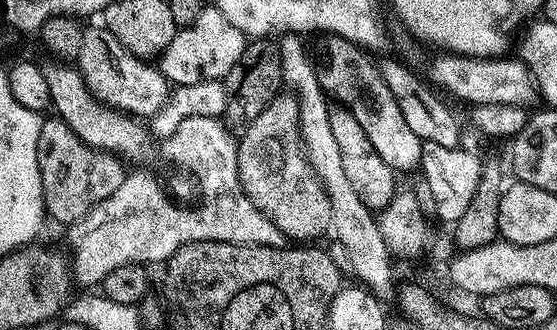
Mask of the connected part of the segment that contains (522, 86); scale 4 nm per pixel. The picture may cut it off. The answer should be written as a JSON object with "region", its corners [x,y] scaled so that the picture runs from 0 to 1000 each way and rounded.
{"region":[[[794,155],[786,167],[788,173],[772,185],[770,255],[785,264],[795,285],[810,282],[822,306],[837,306],[842,321],[862,312],[919,312],[943,321],[944,303],[955,288],[961,291],[962,264],[935,182],[919,185],[912,167],[842,173],[813,155]]]}

